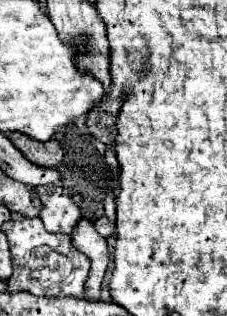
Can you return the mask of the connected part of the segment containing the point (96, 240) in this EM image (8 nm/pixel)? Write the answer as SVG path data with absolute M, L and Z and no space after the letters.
M87 219L81 221L79 227L75 227L71 241L77 249L81 249L89 259L91 259L91 273L87 279L87 289L85 289L85 299L99 299L99 289L101 281L109 263L109 249L107 241L93 229L93 223Z

